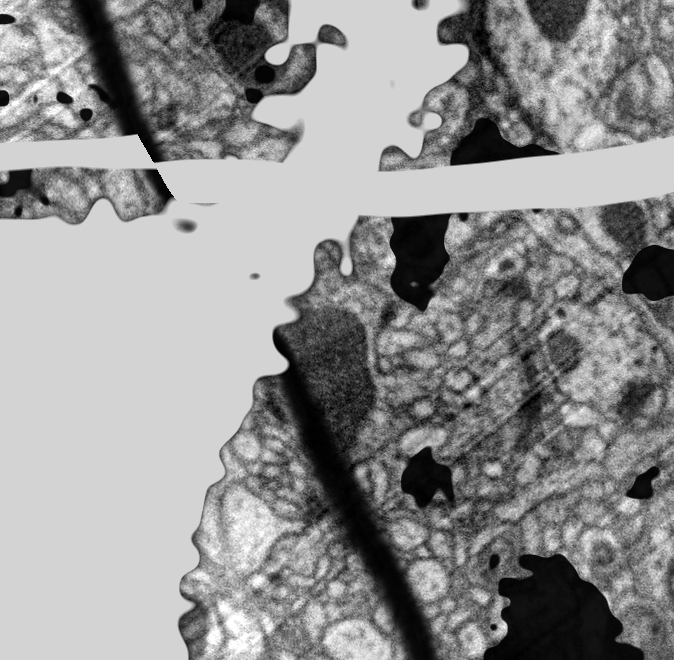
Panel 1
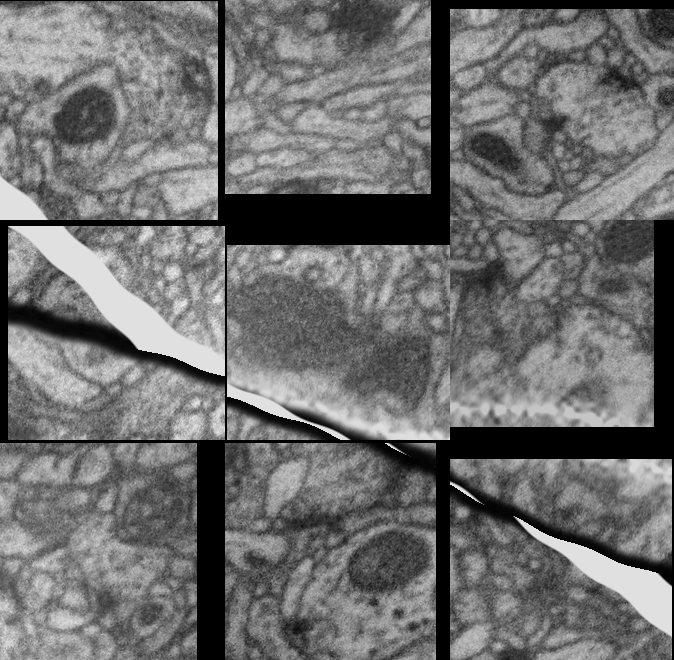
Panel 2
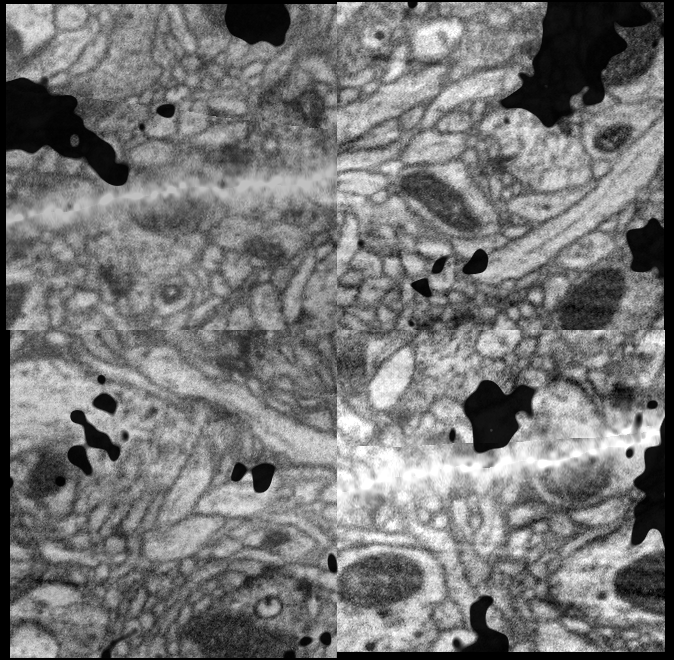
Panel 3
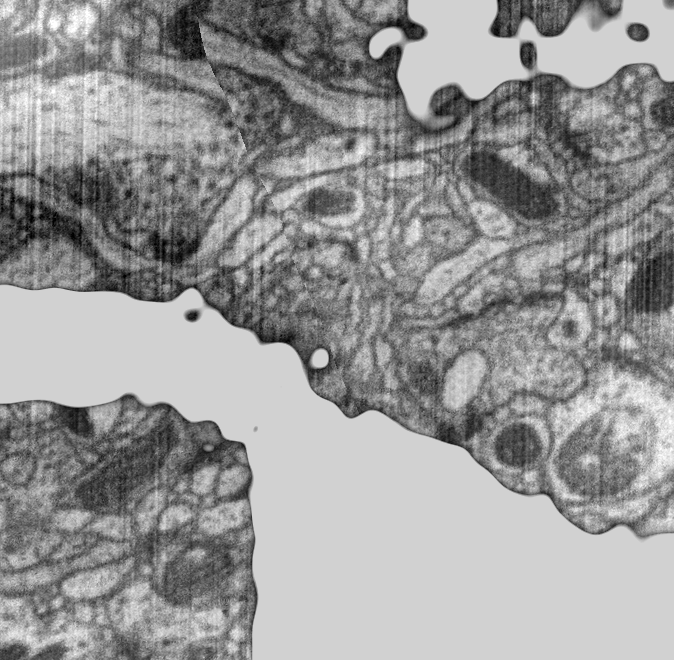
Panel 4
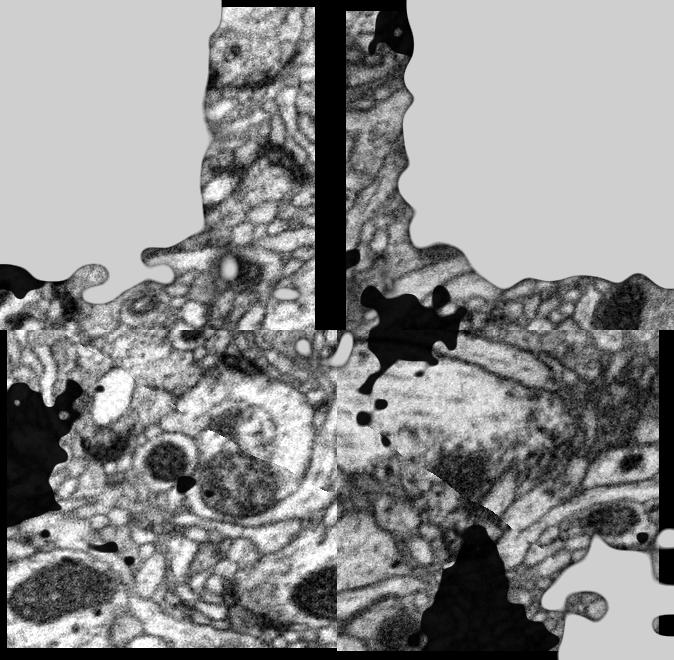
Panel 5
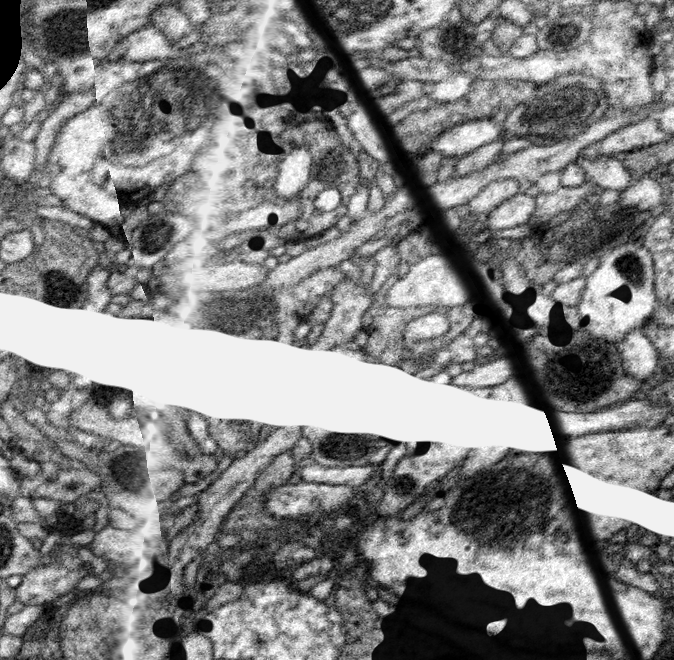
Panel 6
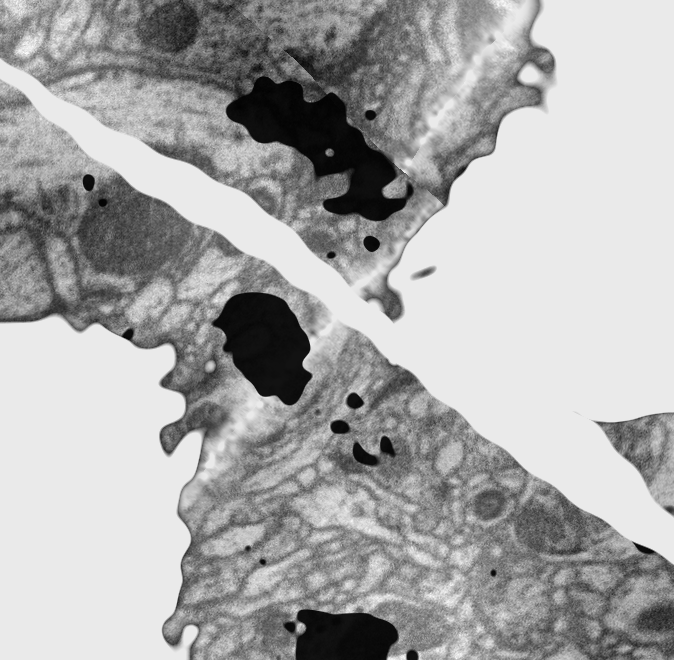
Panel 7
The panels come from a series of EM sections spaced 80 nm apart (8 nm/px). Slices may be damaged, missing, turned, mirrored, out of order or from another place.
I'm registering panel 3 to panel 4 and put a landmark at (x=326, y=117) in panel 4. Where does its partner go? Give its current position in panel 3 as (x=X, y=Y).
(x=286, y=453)

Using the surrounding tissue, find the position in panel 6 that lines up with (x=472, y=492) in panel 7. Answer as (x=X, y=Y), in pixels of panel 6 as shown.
(x=253, y=111)

